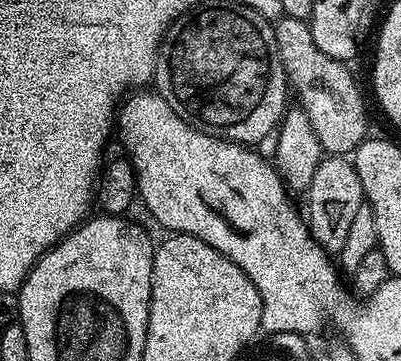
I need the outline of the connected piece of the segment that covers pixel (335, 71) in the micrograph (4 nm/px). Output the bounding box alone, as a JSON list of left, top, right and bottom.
[275,16,369,155]

